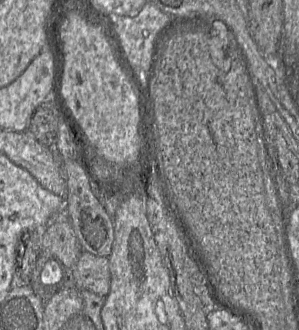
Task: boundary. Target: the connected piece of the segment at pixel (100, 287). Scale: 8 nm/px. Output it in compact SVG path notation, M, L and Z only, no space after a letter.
M82 251L71 271L79 290L86 289L102 297L108 295L111 283L108 257Z

